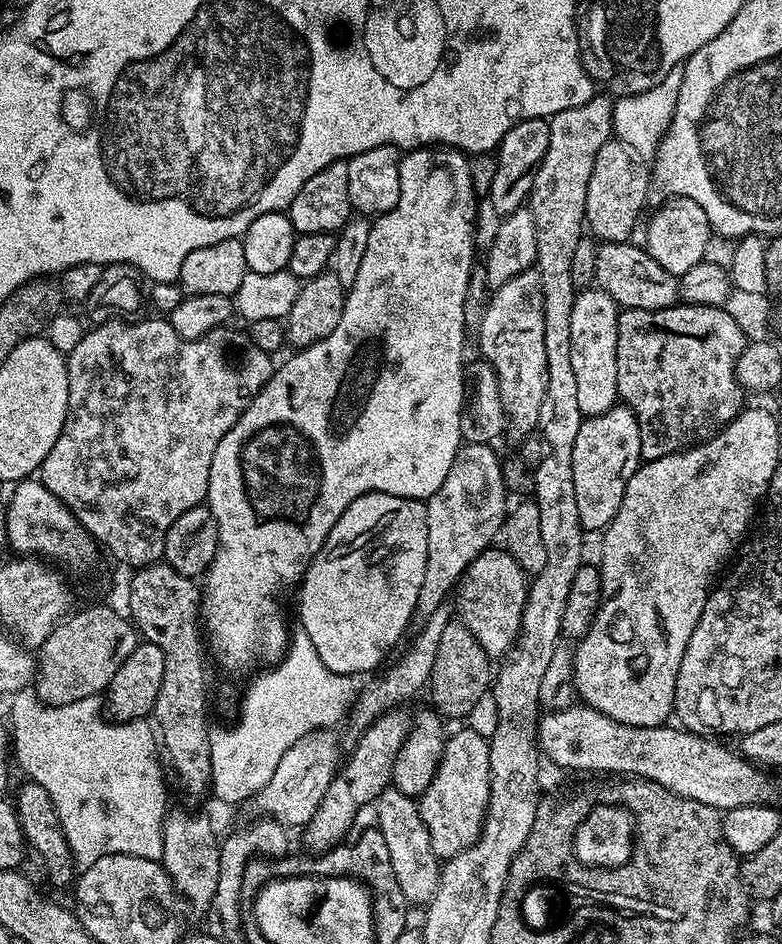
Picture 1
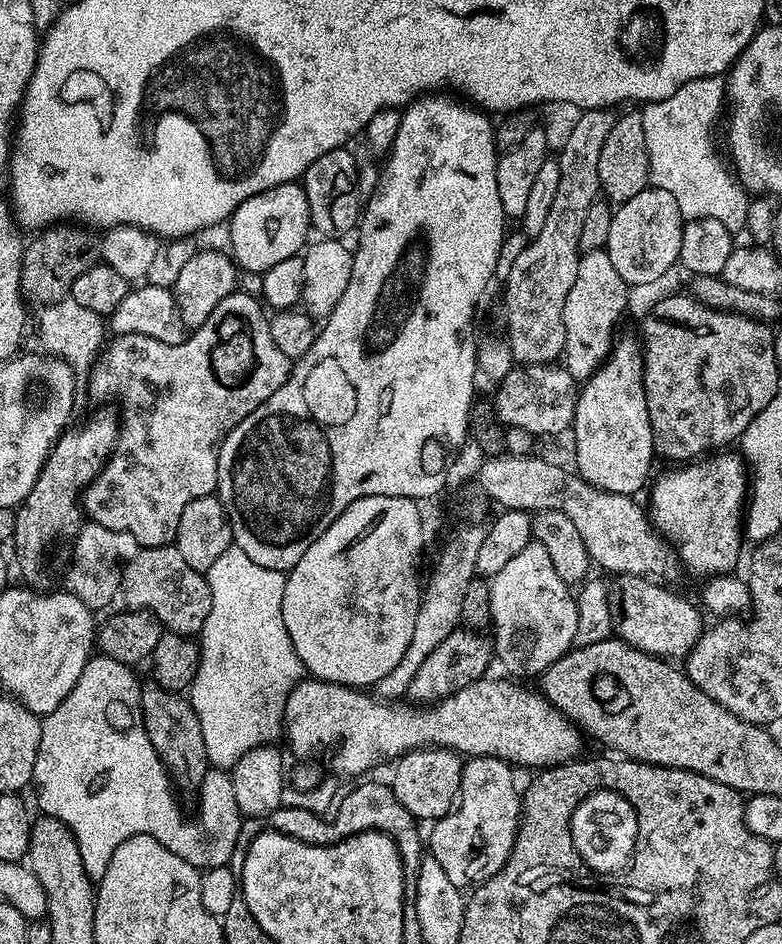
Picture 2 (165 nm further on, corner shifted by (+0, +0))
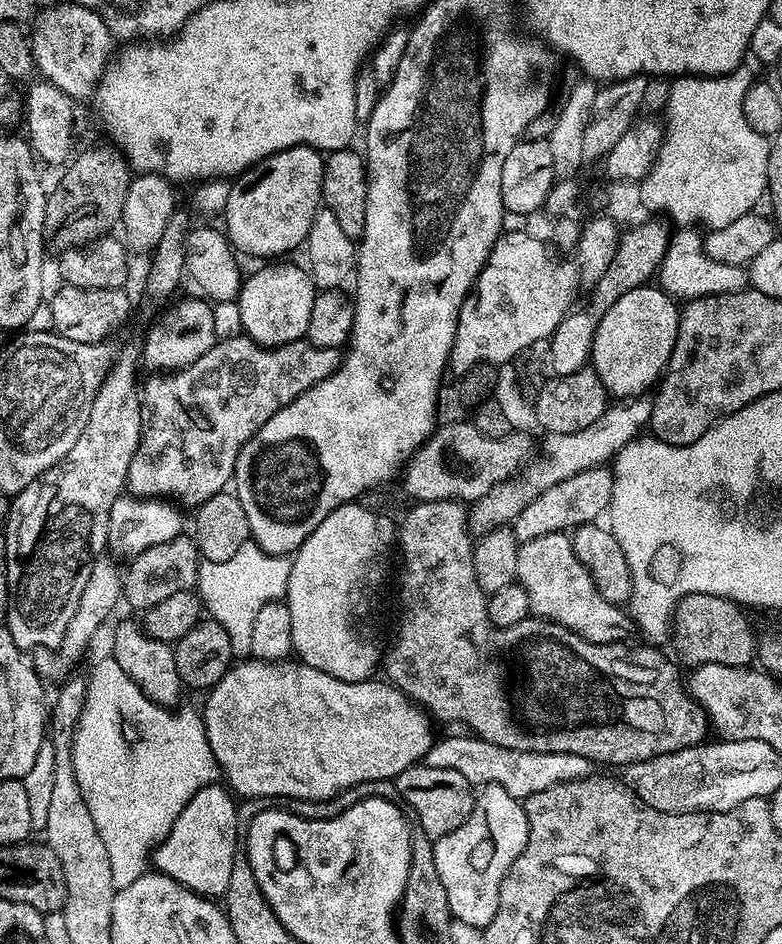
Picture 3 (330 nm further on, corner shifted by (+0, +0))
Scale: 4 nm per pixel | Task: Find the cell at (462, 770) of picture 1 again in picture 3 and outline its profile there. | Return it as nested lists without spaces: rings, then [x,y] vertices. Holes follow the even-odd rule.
[[[485,784],[475,793],[472,809],[462,826],[450,834],[439,837],[433,843],[434,866],[438,870],[438,878],[442,882],[442,890],[446,890],[446,902],[453,921],[475,920],[480,924],[487,924],[498,910],[498,894],[504,876],[514,862],[522,854],[528,841],[528,819],[521,801],[515,800],[502,786]]]

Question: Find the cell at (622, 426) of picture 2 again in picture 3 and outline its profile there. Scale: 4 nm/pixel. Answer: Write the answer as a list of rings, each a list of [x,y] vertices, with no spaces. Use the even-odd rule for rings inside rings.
[[[642,285],[613,304],[593,334],[590,352],[591,367],[611,397],[625,400],[645,395],[659,381],[673,352],[679,325],[675,299],[658,286]]]

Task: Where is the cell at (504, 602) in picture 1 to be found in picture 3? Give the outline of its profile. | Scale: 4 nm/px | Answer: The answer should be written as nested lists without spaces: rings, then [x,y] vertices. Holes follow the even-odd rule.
[[[552,532],[526,541],[518,547],[518,570],[516,580],[526,590],[530,598],[531,615],[541,620],[549,620],[555,624],[561,624],[582,639],[589,640],[592,644],[618,644],[629,639],[628,631],[633,631],[634,625],[625,609],[618,604],[606,602],[602,594],[594,586],[586,566],[578,562],[574,554],[571,535],[564,532]]]

